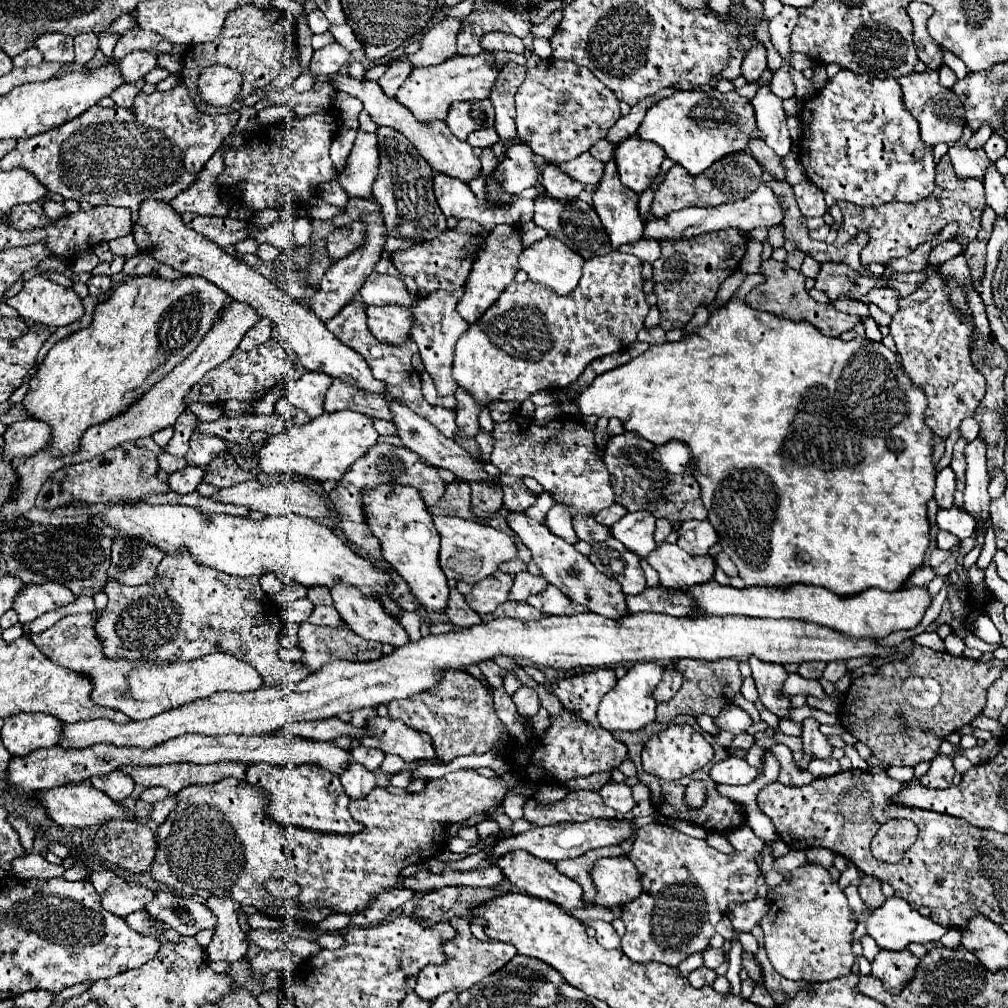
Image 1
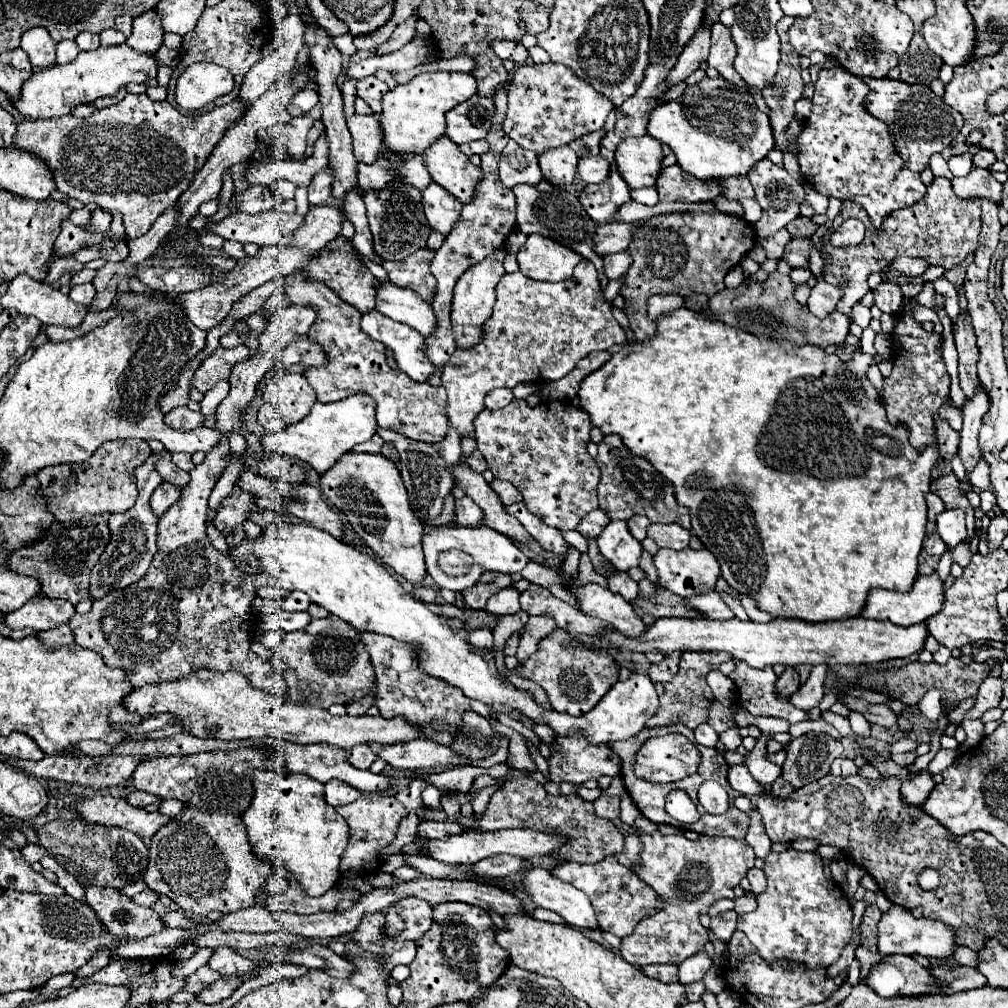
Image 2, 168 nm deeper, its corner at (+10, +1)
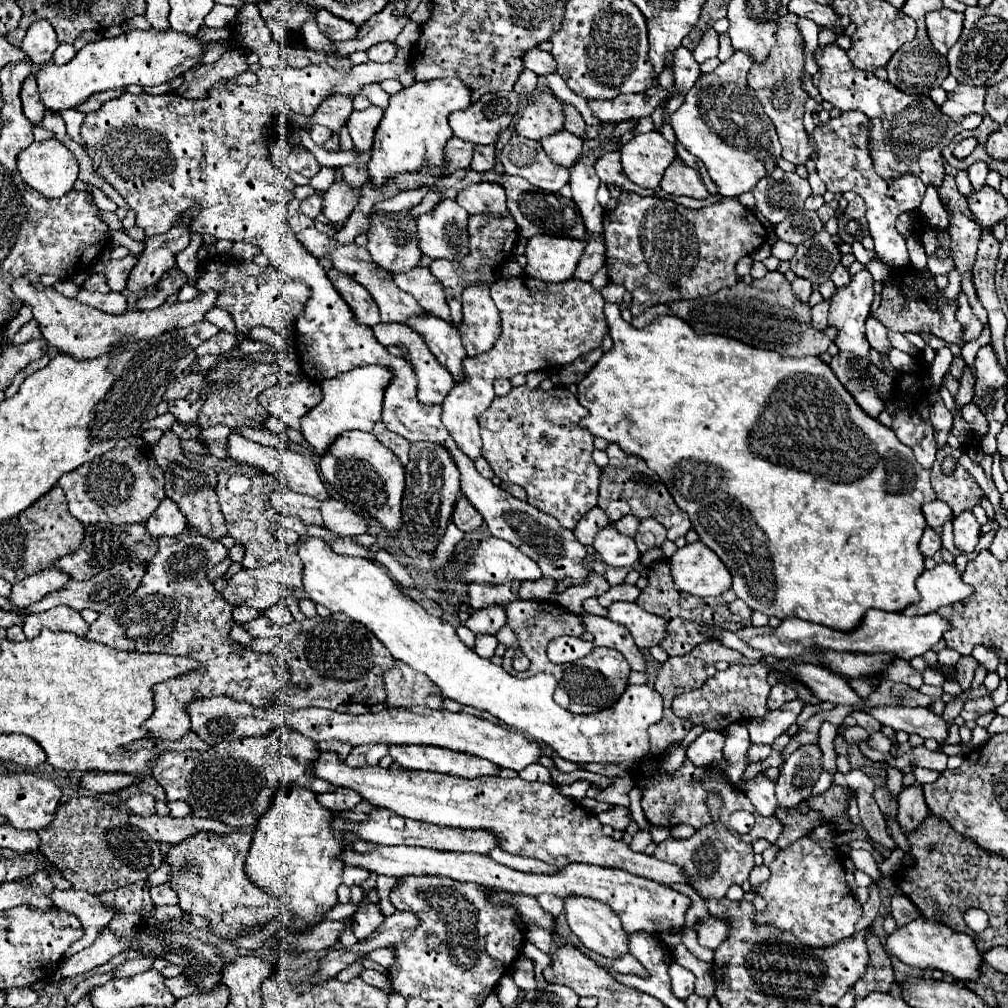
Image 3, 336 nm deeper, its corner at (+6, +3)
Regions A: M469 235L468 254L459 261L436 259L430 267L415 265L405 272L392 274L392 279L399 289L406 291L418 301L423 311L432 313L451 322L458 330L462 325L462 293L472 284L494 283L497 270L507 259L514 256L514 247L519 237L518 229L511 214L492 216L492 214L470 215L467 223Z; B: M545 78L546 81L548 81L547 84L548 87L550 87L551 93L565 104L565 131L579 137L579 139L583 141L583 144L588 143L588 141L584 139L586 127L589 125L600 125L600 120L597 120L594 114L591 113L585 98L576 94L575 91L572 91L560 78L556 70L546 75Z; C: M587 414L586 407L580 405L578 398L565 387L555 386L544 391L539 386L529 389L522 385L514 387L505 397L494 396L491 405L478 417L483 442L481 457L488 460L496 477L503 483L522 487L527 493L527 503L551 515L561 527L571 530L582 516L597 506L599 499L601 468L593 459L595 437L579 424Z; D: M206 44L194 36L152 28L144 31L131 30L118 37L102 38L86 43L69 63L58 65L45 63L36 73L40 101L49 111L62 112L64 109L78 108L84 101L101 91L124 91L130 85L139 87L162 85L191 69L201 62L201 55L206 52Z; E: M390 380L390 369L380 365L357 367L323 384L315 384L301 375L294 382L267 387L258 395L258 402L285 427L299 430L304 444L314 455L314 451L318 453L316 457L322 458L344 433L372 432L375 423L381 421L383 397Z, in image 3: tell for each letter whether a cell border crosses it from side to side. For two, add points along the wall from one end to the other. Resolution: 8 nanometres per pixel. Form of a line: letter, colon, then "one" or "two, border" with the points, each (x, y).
A: two, border (429, 267), (431, 274), (442, 285), (451, 321)
B: two, border (565, 104), (572, 105), (581, 114), (587, 125)
C: one
D: one
E: two, border (320, 384), (321, 400), (300, 418), (299, 430)

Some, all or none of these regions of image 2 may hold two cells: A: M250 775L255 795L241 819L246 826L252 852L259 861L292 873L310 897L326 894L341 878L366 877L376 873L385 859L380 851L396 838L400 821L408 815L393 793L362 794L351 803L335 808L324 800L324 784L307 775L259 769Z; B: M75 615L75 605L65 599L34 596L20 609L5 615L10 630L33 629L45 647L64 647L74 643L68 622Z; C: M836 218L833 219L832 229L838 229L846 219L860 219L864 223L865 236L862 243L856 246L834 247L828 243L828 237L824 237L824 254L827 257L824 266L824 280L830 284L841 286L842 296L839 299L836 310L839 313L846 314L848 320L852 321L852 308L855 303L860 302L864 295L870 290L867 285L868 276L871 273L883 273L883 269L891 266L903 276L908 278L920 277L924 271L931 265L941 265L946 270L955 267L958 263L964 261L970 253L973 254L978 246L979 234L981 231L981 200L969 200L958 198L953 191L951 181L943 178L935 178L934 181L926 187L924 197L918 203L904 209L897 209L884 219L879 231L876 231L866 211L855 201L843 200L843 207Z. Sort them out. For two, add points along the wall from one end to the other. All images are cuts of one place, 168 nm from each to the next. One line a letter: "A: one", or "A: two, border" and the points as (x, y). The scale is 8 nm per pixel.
A: two, border (336, 808), (335, 811), (348, 827), (347, 843), (340, 859), (339, 870), (341, 877)
B: two, border (66, 624), (62, 623), (47, 630), (37, 632)
C: two, border (890, 265), (889, 262), (897, 256), (923, 258), (929, 265)

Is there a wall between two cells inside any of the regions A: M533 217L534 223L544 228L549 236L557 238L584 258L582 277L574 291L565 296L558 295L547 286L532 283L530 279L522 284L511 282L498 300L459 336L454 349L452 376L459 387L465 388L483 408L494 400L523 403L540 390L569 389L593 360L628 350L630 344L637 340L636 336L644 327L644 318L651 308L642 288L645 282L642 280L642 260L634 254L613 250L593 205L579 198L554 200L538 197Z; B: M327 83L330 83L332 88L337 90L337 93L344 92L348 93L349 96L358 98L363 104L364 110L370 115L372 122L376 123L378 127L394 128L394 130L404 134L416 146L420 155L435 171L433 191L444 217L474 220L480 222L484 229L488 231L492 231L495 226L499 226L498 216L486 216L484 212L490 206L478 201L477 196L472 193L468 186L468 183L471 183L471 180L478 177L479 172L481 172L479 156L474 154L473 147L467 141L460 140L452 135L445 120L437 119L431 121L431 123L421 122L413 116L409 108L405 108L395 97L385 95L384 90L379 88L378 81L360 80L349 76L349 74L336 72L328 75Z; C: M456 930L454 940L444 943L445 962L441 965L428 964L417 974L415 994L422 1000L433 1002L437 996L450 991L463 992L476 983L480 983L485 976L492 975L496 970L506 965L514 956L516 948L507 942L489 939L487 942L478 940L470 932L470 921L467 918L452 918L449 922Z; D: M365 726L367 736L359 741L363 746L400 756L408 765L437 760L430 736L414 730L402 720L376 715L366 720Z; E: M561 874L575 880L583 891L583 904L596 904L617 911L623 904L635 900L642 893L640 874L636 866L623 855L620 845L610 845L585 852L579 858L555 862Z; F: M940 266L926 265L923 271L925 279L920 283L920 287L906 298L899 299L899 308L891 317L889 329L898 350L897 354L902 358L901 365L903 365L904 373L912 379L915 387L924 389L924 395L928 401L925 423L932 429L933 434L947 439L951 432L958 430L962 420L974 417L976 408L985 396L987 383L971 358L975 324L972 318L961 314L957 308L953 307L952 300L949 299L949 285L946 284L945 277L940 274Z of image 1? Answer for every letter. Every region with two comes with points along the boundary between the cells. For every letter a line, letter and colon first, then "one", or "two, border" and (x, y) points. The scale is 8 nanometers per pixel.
A: two, border (612, 250), (605, 254), (594, 255), (585, 261)
B: two, border (435, 173), (444, 173), (467, 183)
C: one
D: one
E: two, border (622, 855), (600, 857), (592, 865), (590, 874), (597, 893), (594, 899), (595, 903)
F: one

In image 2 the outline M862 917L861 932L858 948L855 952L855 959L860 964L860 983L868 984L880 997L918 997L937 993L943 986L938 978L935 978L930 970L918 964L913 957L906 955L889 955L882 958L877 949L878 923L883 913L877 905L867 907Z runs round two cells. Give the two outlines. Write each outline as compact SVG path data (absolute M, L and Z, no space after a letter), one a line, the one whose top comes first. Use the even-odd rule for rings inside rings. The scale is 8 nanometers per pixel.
M876 904L868 906L865 911L862 917L860 940L855 952L855 959L860 964L860 983L864 984L872 967L882 962L882 955L877 949L877 925L883 915Z
M889 955L882 958L882 962L872 967L866 978L866 984L880 997L918 997L922 995L932 995L937 993L938 989L943 986L938 978L935 978L930 970L918 964L913 957L906 955Z

